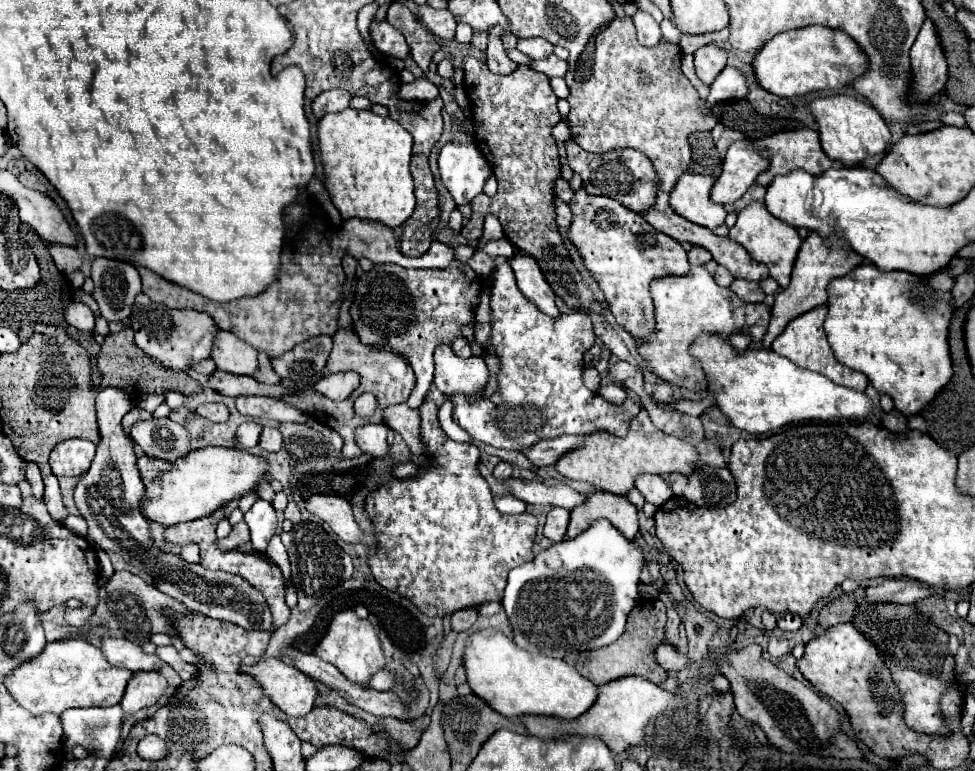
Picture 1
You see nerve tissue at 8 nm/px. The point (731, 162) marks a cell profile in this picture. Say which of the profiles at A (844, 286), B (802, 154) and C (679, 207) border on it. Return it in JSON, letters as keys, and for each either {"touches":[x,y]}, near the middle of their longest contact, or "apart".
{"A":"apart","B":{"touches":[764,156]},"C":{"touches":[709,196]}}

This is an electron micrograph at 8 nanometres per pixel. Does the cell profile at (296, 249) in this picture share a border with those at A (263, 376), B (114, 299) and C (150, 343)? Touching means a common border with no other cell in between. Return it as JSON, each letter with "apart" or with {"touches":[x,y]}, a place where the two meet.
{"A":{"touches":[264,352]},"B":{"touches":[139,277]},"C":{"touches":[181,308]}}

